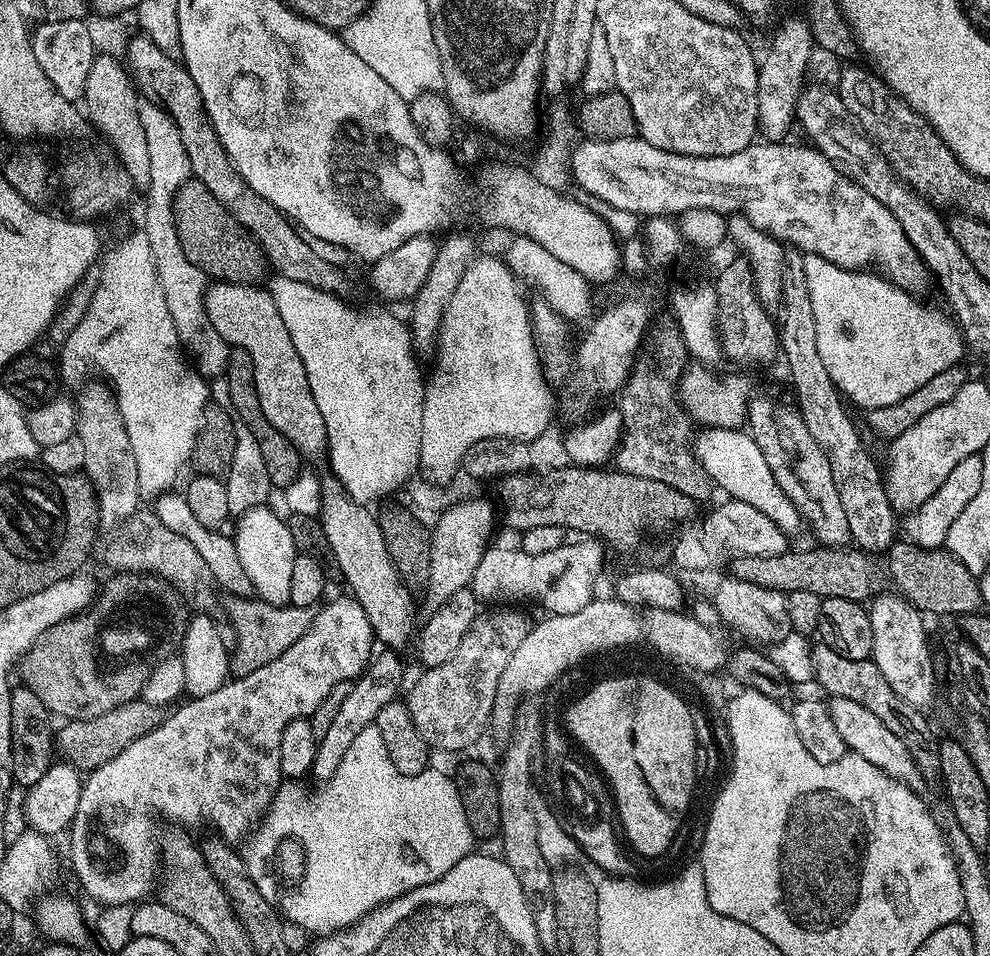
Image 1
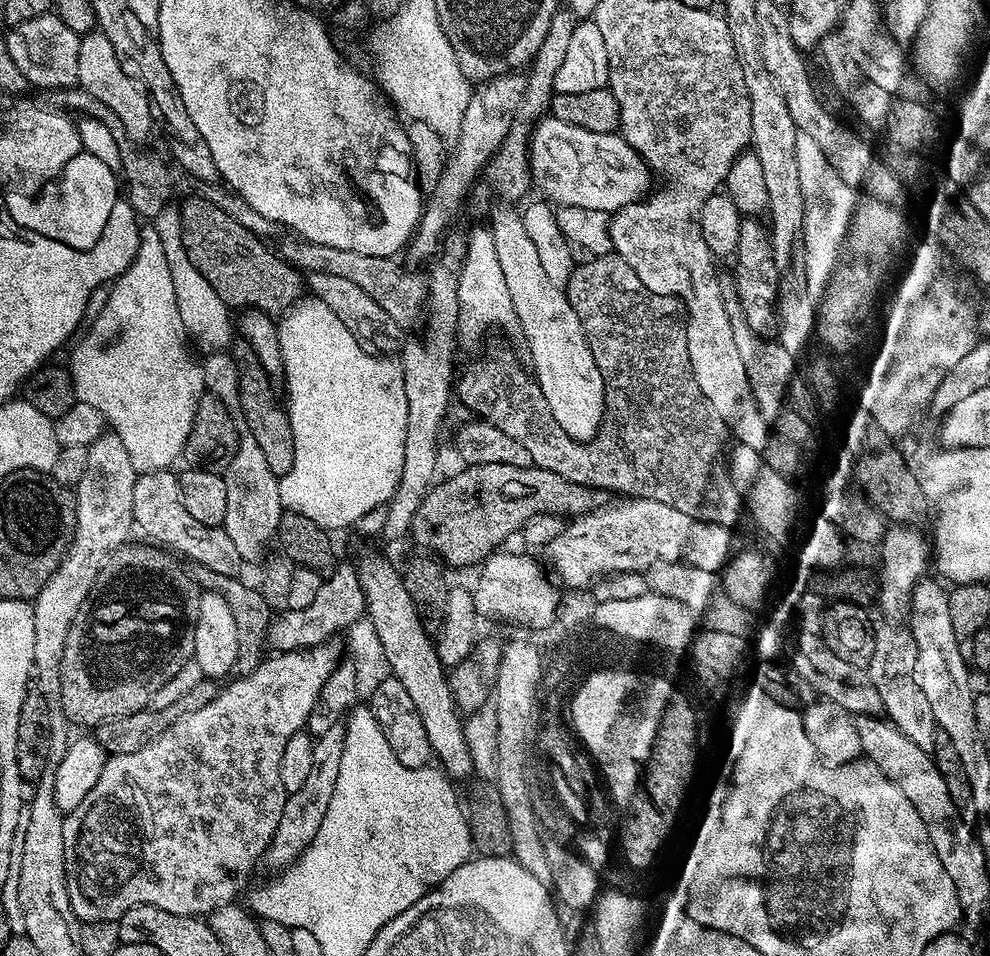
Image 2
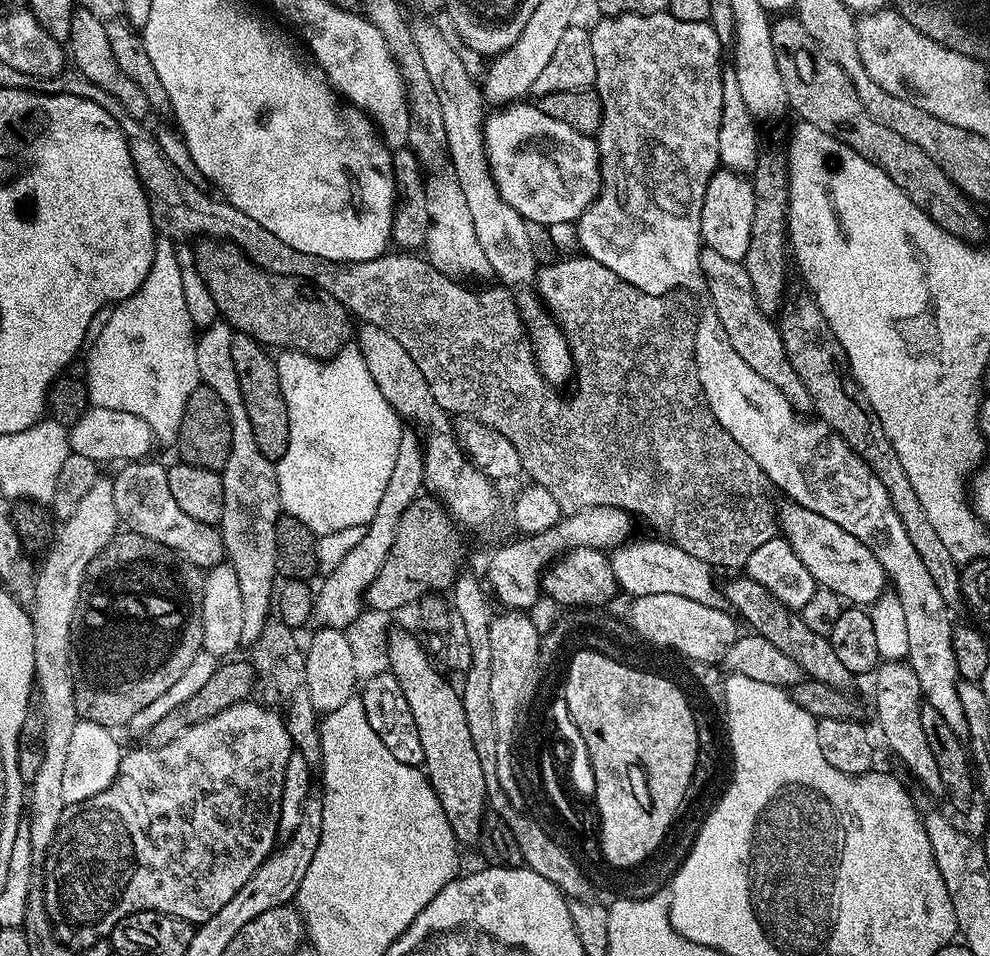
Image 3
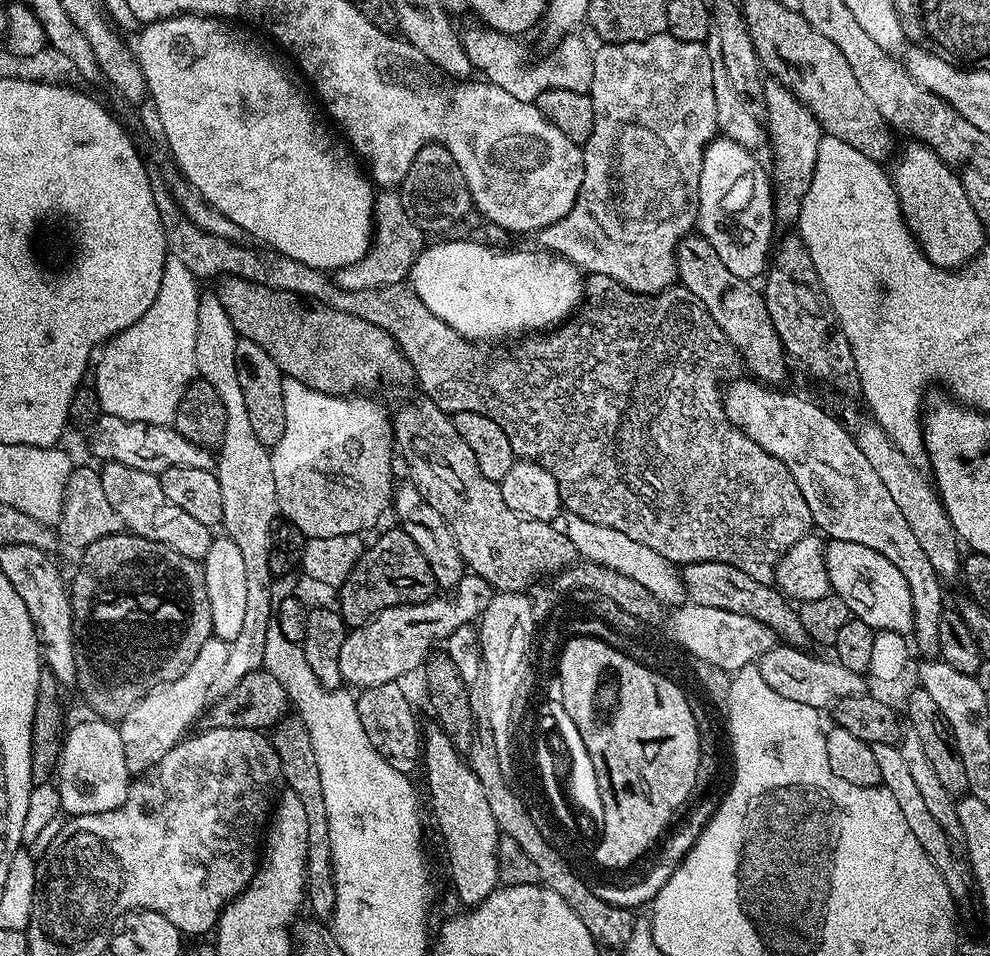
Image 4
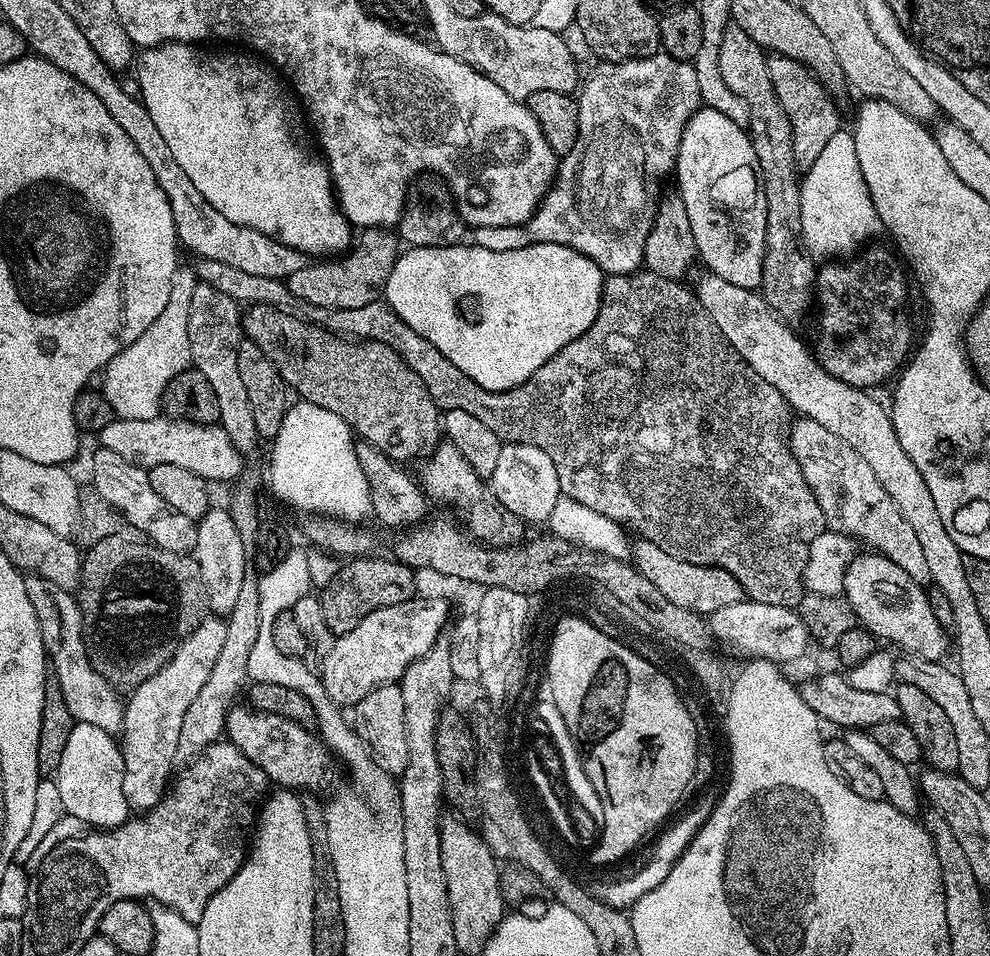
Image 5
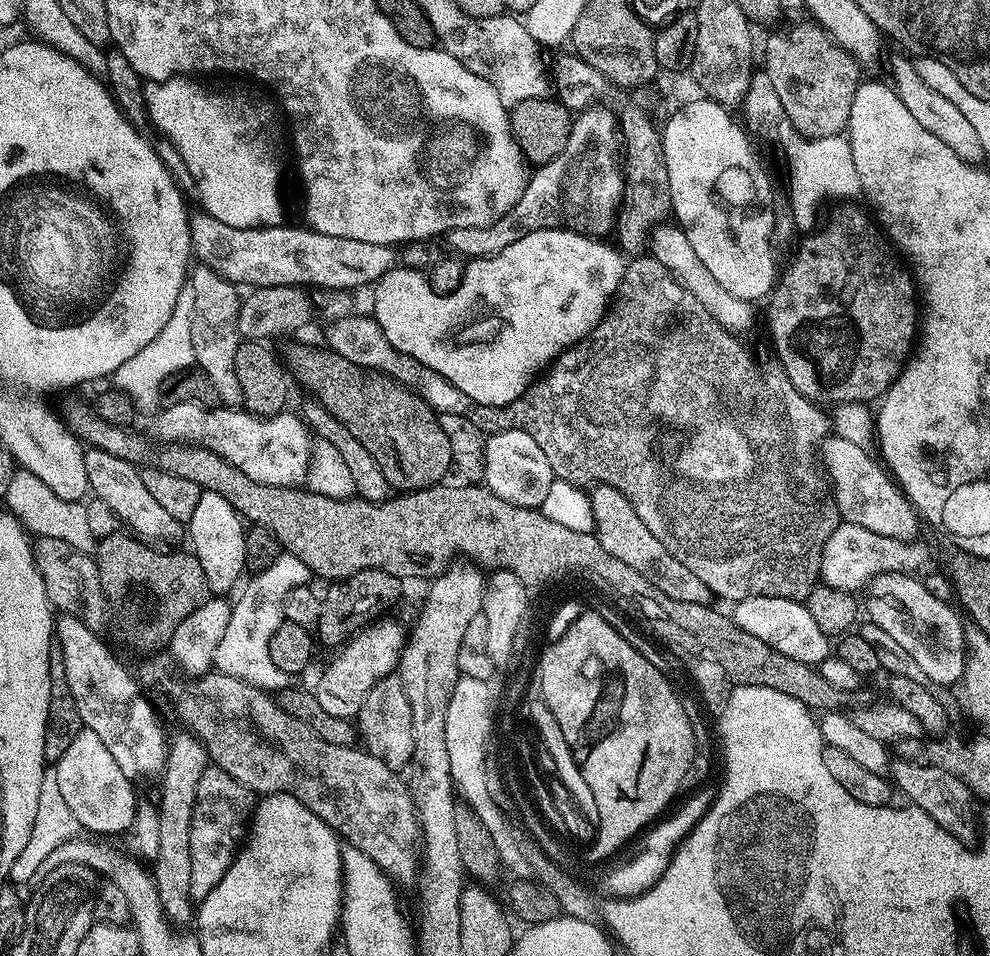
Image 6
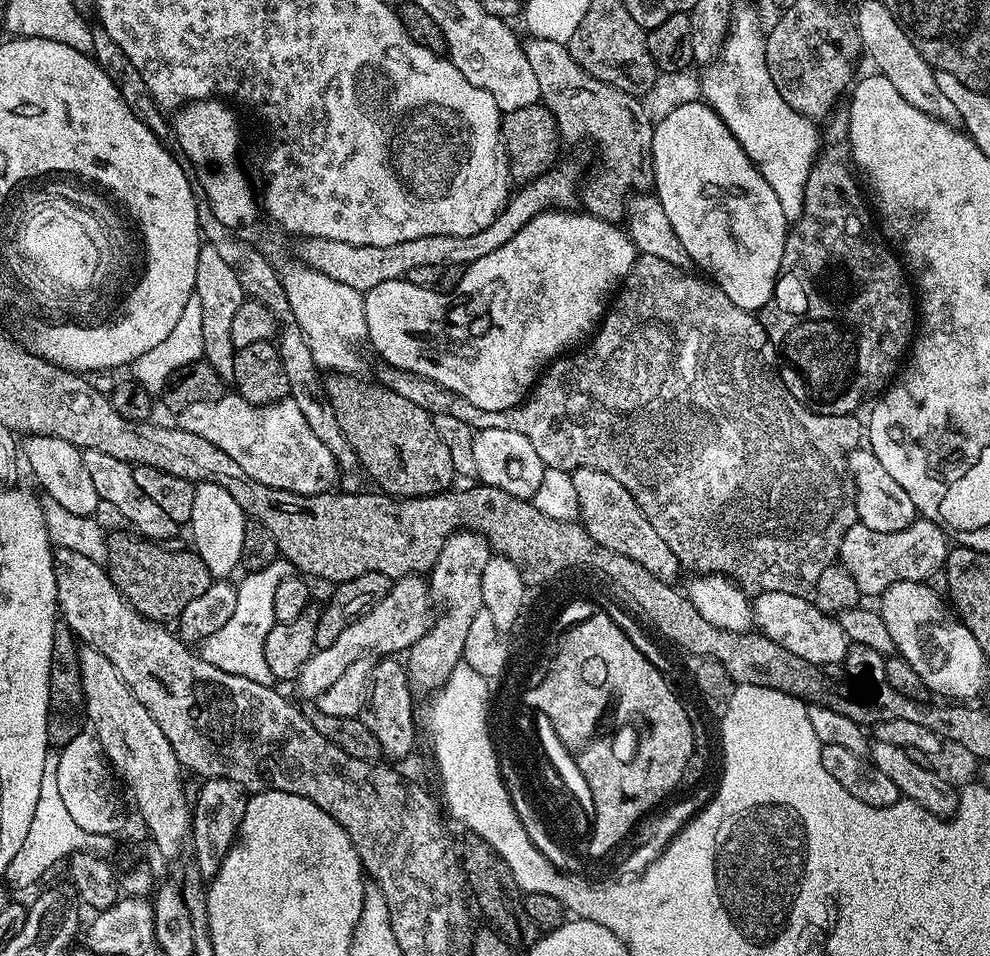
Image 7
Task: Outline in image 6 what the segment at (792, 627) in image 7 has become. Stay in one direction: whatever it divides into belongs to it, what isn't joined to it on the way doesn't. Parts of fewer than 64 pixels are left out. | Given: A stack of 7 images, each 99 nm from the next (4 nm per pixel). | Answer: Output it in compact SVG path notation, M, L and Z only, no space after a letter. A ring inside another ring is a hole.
M746 598L735 601L730 615L734 623L746 634L754 634L754 638L762 638L766 646L770 646L778 654L786 654L803 664L819 666L830 655L830 638L818 630L814 618L810 614L807 603L786 598Z

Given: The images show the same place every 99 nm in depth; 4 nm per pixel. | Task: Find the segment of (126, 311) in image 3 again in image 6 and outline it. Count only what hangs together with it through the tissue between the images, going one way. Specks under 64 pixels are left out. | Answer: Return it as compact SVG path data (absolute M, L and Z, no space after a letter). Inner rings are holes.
M185 282L178 294L178 302L174 306L174 314L170 314L170 322L162 326L162 334L149 340L148 344L138 350L127 362L122 362L114 374L115 387L130 397L137 409L144 410L151 404L160 404L162 382L170 378L170 374L181 372L184 368L195 365L194 346L190 342L190 314L194 310L194 290L191 283Z

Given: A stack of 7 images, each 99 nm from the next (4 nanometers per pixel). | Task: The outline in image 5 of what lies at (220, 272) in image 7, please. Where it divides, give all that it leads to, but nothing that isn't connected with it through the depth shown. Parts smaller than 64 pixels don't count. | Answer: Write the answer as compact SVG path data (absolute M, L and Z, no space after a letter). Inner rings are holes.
M196 283L194 286L194 294L190 298L190 318L188 319L188 333L190 334L190 350L192 351L191 367L199 370L205 378L210 381L210 387L214 390L214 395L218 397L218 410L220 411L219 425L226 430L226 434L230 438L230 442L234 442L234 446L239 448L241 453L248 454L248 451L258 443L258 437L254 430L254 413L250 410L250 401L246 395L246 386L242 386L242 378L238 374L238 354L236 349L240 347L242 339L242 308L234 298L230 298L230 294L222 294L222 290L214 290L214 286L209 284Z

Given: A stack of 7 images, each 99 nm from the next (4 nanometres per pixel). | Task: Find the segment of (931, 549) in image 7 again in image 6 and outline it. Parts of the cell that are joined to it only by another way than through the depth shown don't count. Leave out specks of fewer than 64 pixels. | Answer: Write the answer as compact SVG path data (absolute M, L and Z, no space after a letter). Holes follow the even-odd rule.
M840 523L826 538L826 546L820 559L820 580L843 592L859 593L868 581L883 572L919 573L919 568L928 560L928 548L921 542L905 542L898 538L886 538L866 530L866 526Z

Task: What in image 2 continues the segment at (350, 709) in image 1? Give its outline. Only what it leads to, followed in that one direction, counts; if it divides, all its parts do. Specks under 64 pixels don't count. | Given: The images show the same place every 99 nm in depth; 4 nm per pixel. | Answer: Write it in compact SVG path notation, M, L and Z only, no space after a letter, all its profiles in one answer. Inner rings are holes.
M339 723L330 726L330 730L319 733L313 739L314 758L310 769L310 775L306 777L306 786L299 790L289 792L288 801L282 810L281 821L278 822L278 830L267 848L264 860L275 870L284 870L295 863L297 857L308 848L310 842L318 832L323 818L326 818L326 810L330 807L330 798L334 798L334 786L338 786L338 766L342 766L342 750L344 749L344 724Z

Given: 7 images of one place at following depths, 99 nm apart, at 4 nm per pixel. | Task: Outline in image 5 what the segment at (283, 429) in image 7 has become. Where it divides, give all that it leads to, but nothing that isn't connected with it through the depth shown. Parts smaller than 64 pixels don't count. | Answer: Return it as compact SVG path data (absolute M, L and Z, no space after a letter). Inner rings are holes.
M163 414L149 420L113 418L110 426L98 433L99 447L114 450L134 466L145 470L154 466L182 466L209 482L232 480L240 472L242 453L230 442L219 423L199 424L193 420L174 420Z

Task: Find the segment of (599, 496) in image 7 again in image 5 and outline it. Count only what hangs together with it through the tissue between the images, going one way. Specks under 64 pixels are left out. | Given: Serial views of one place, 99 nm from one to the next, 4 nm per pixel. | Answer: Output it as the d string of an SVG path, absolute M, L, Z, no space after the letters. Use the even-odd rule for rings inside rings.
M637 539L631 545L630 556L636 569L660 591L665 598L670 598L674 606L682 606L682 610L694 610L698 615L708 618L712 613L726 606L734 606L745 599L744 587L730 574L730 570L722 570L718 566L698 566L694 562L686 562L682 558L674 558L674 554L666 554L662 546L654 546L654 542Z

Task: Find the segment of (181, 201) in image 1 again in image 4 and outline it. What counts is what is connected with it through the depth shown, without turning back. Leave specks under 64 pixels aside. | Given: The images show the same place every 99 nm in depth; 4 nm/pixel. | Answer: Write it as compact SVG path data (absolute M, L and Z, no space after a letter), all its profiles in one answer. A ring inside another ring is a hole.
M225 275L215 285L216 297L222 302L230 322L234 322L237 337L242 340L254 342L262 346L270 358L280 367L287 377L300 380L309 388L319 388L333 394L343 393L343 388L356 388L352 390L368 390L376 388L380 380L393 376L396 380L404 380L413 375L411 366L400 352L400 347L378 326L358 318L352 312L343 312L332 305L318 300L310 300L306 296L299 296L296 292L287 292L281 288L272 288L269 284L259 284L241 276Z

